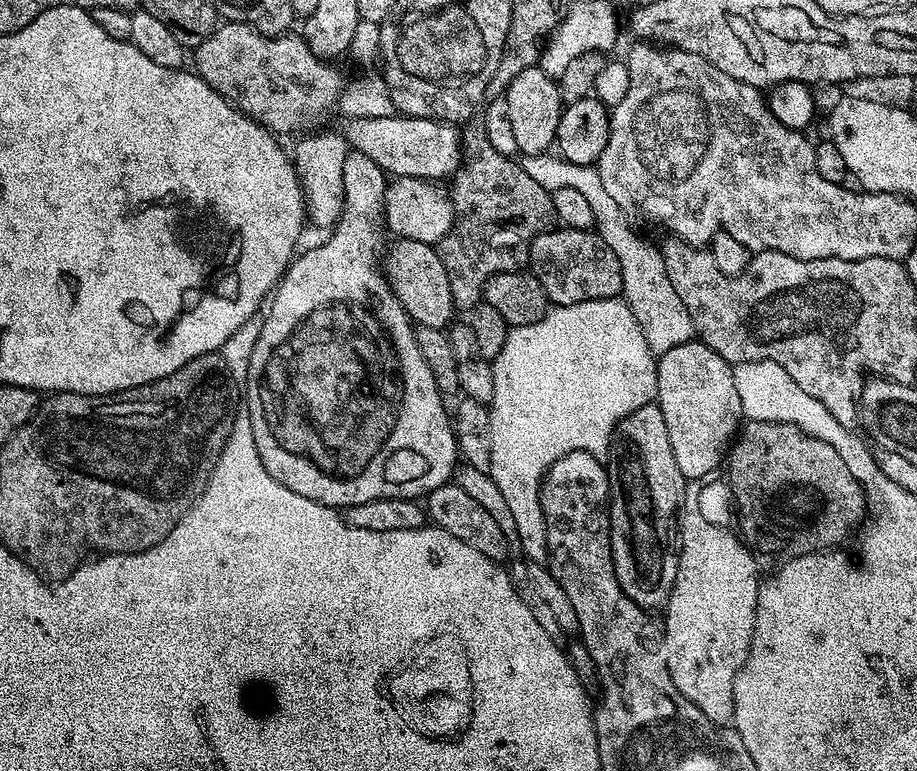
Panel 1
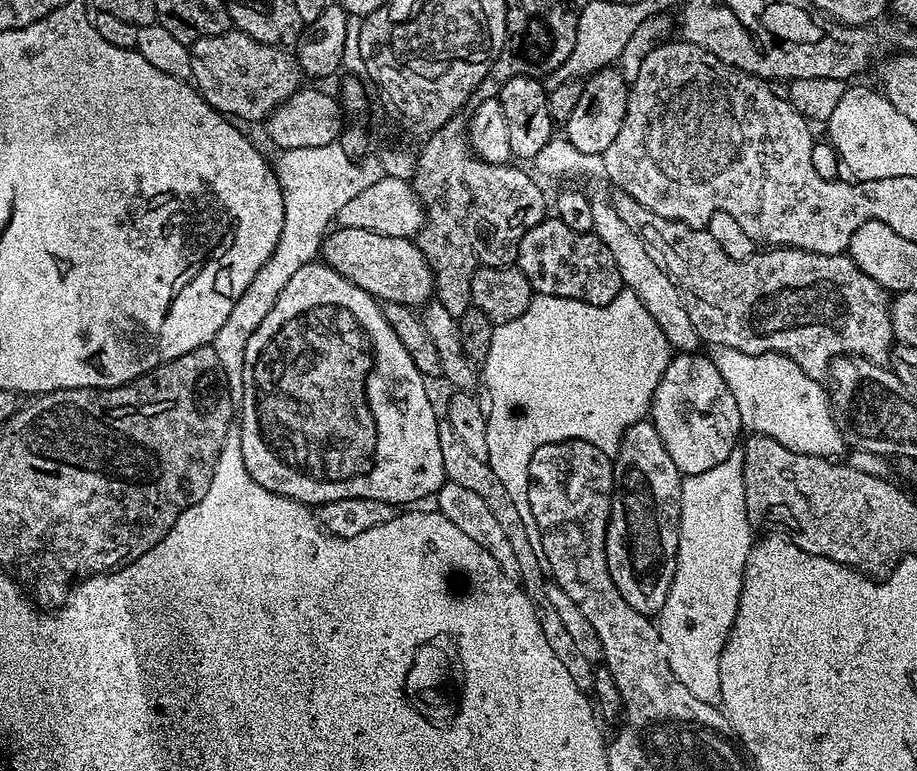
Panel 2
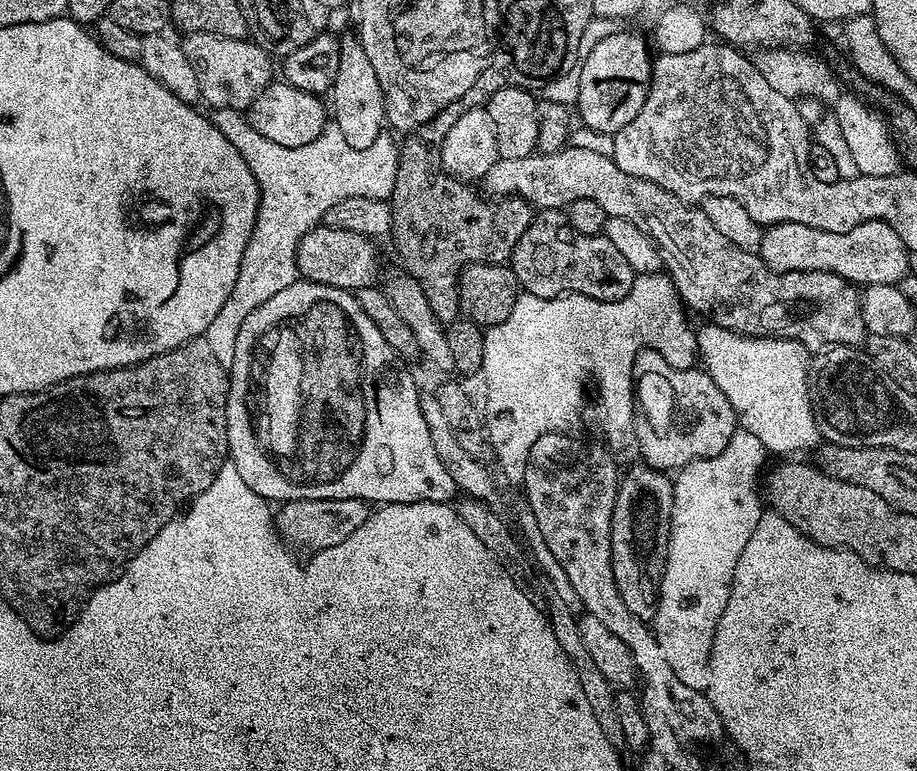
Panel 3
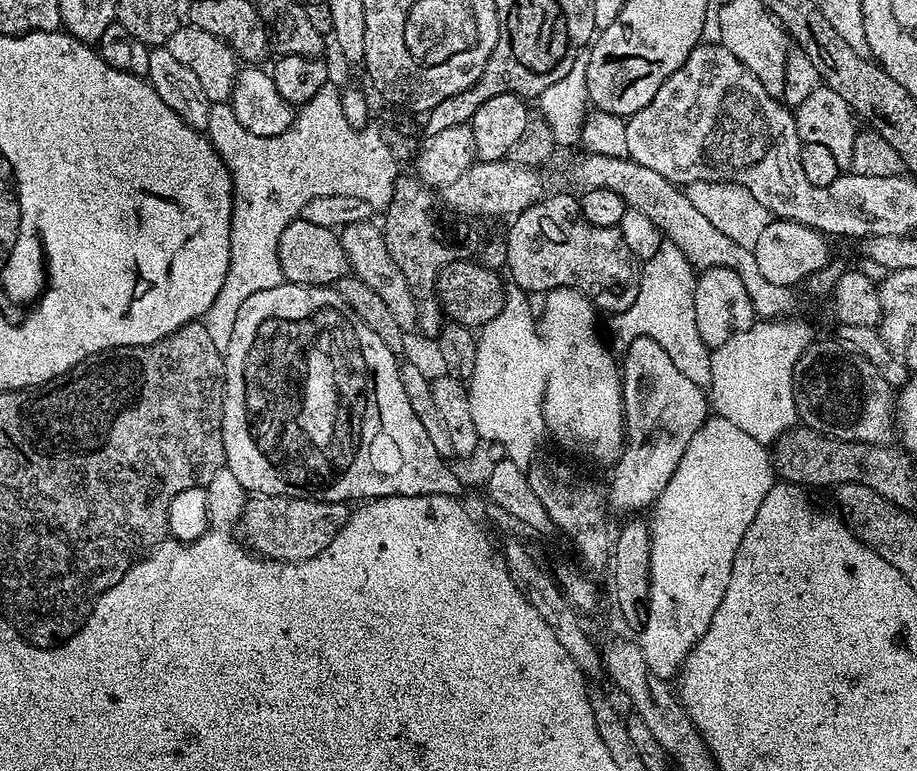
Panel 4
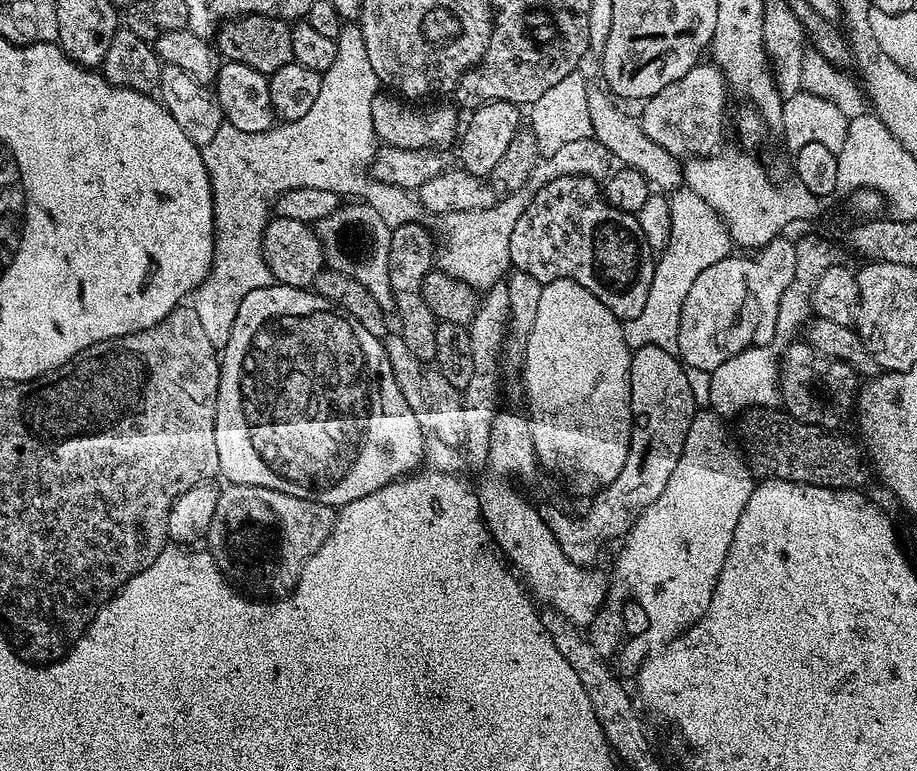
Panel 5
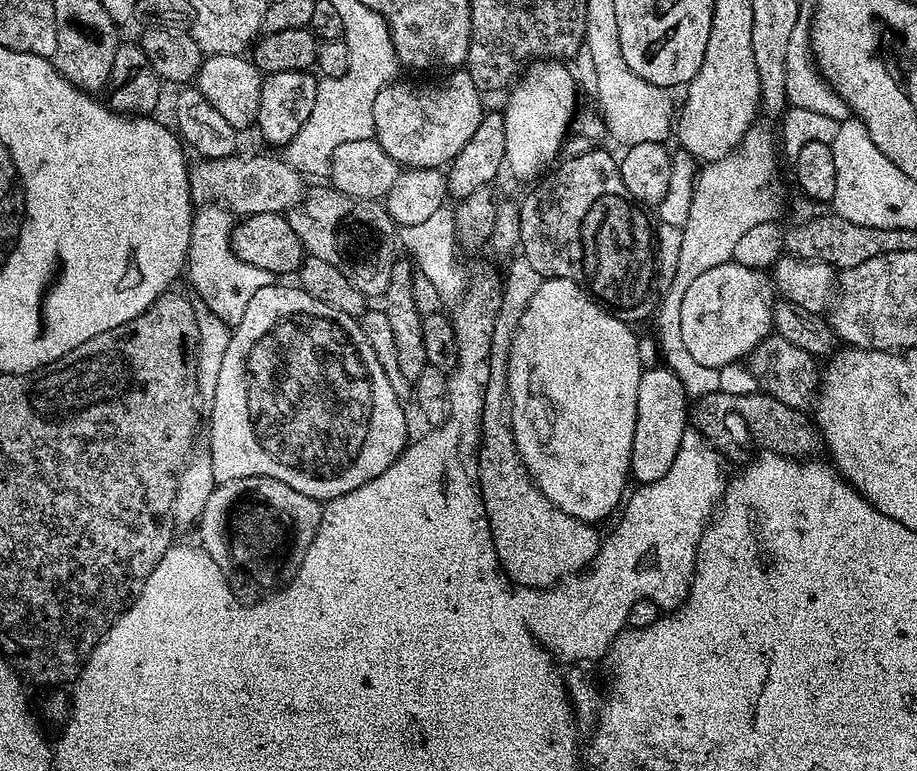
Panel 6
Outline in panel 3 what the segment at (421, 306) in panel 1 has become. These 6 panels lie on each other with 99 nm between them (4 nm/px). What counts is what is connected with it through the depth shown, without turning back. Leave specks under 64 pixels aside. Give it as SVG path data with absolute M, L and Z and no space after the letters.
M321 223L310 229L298 242L296 271L310 282L334 286L350 293L362 288L371 288L381 275L380 260L376 257L376 248L372 244L375 243L362 234L353 234L350 230L334 230Z

